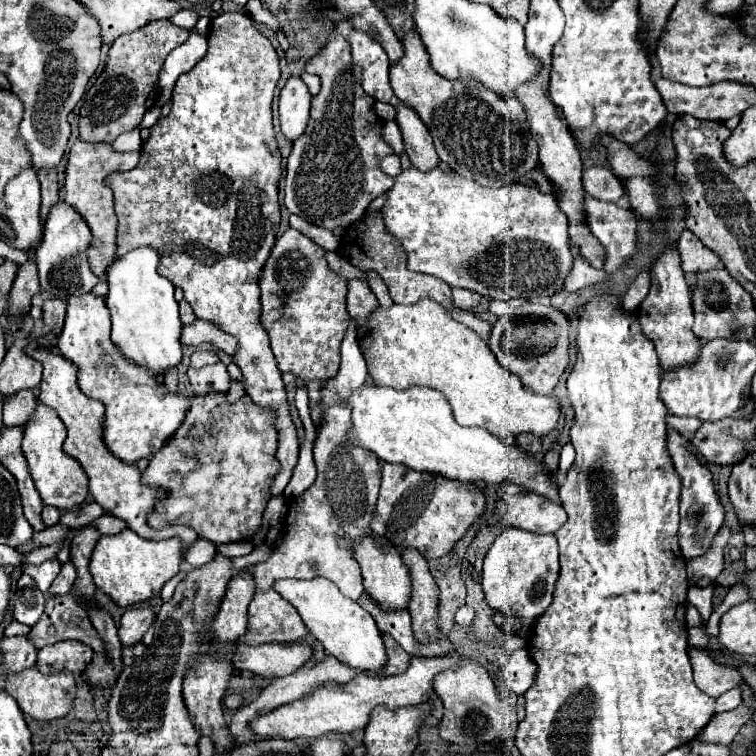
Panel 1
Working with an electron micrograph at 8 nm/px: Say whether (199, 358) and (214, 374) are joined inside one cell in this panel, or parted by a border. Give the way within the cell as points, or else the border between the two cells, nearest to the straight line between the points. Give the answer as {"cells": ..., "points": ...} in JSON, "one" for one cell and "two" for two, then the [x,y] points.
{"cells":"two","points":[[191,368],[202,369],[203,367],[215,365],[215,363],[220,362]]}

